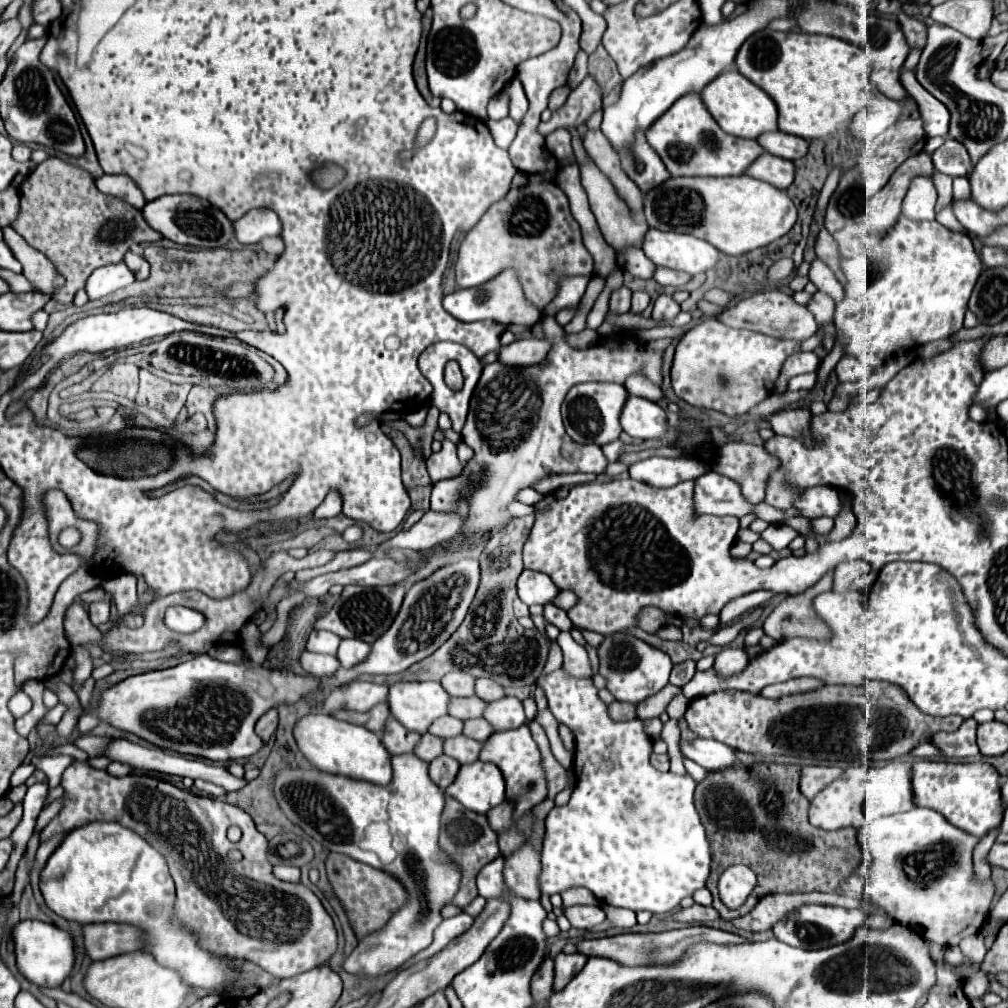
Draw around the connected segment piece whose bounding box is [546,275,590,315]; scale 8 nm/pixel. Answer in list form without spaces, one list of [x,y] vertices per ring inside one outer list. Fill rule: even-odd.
[[[568,275],[564,279],[560,279],[558,285],[558,293],[552,299],[552,303],[546,307],[546,315],[556,315],[560,309],[564,307],[576,307],[586,291],[590,277],[576,277],[576,275]]]

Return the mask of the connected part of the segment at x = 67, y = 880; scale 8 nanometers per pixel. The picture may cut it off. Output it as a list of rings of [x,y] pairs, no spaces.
[[[94,821],[84,827],[70,831],[60,847],[50,855],[46,867],[40,873],[40,891],[46,899],[46,905],[64,919],[74,919],[82,925],[98,923],[98,921],[116,921],[116,923],[130,923],[144,929],[150,935],[150,953],[156,957],[158,963],[176,969],[182,979],[190,987],[222,987],[230,981],[230,971],[224,965],[224,959],[212,955],[198,947],[196,939],[188,935],[188,931],[174,927],[170,923],[172,903],[174,903],[174,881],[168,871],[168,863],[144,837],[132,833],[132,829],[114,823],[114,821]]]

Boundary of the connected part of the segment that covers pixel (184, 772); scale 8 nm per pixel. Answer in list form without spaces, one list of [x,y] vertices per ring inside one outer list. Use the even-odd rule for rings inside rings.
[[[125,738],[112,739],[112,741],[106,745],[106,749],[104,749],[102,755],[108,757],[110,761],[120,761],[120,763],[126,763],[126,765],[130,765],[130,767],[134,767],[134,769],[142,769],[142,771],[156,771],[156,773],[166,773],[166,775],[180,775],[180,777],[192,777],[192,779],[212,781],[212,783],[224,787],[226,791],[238,791],[238,789],[242,789],[242,787],[246,785],[244,779],[234,777],[234,775],[228,773],[228,769],[224,769],[224,767],[206,765],[203,760],[186,758],[185,755],[168,749],[130,743],[130,741]]]

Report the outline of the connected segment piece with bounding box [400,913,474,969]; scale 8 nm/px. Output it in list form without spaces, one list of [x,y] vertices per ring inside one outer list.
[[[460,913],[460,915],[456,915],[456,917],[444,919],[444,921],[440,923],[440,927],[436,929],[434,943],[432,943],[430,947],[422,949],[420,953],[416,953],[414,957],[410,957],[410,959],[408,959],[400,969],[408,969],[408,967],[416,965],[418,961],[424,961],[424,959],[428,959],[428,957],[436,955],[438,951],[442,951],[442,949],[444,949],[452,939],[460,937],[462,933],[466,933],[466,931],[472,927],[472,921],[474,921],[474,917],[470,917],[468,913]]]

